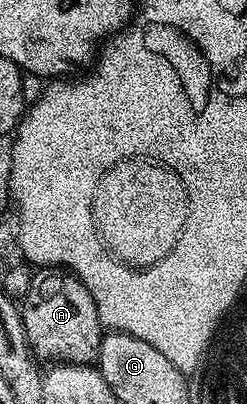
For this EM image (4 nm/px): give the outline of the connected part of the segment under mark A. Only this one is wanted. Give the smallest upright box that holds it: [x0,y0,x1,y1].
[20,267,104,365]

